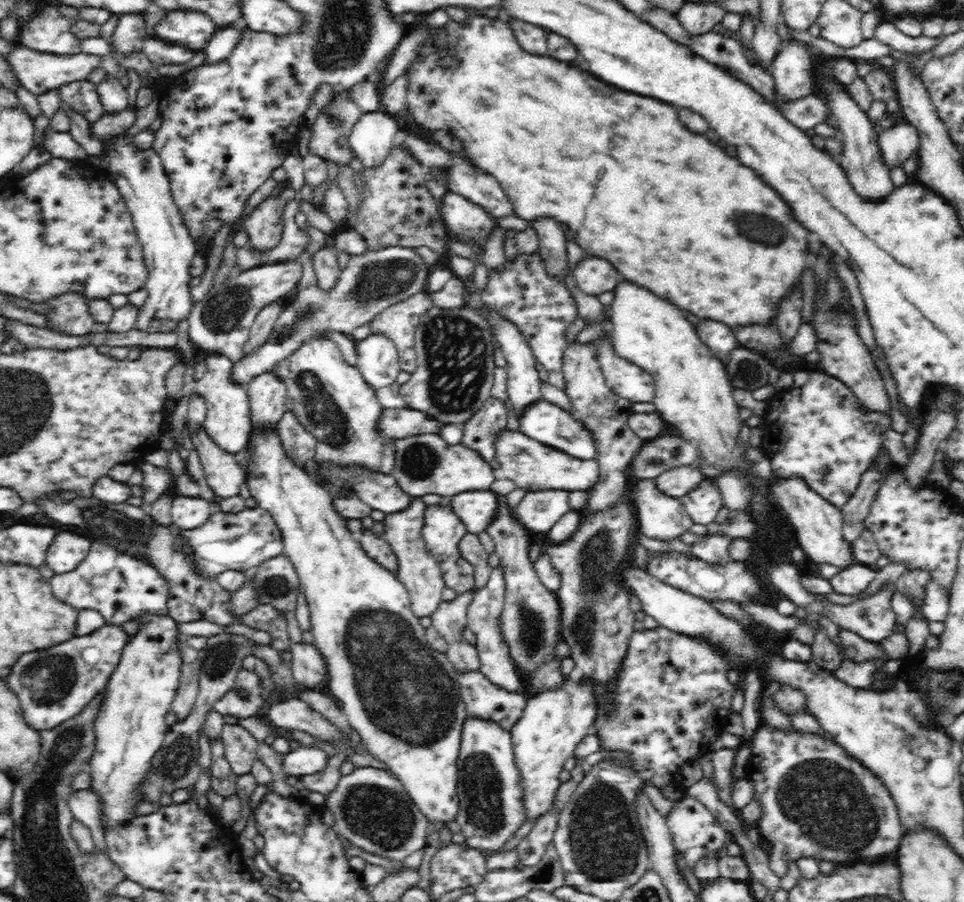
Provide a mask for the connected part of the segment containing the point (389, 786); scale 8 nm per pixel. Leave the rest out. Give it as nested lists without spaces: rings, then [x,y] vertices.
[[[358,768],[348,776],[342,775],[338,786],[325,799],[323,808],[328,808],[334,813],[334,818],[336,818],[335,830],[350,840],[354,846],[359,846],[366,852],[400,862],[407,856],[419,857],[426,846],[429,825],[426,817],[422,815],[404,785],[386,770]]]

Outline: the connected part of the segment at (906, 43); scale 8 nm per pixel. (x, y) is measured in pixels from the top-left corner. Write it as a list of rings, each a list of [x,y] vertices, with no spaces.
[[[884,20],[876,28],[874,39],[884,45],[888,45],[890,50],[902,51],[904,53],[924,53],[925,51],[936,47],[941,41],[941,37],[934,39],[922,35],[919,38],[912,38],[902,34],[898,28],[895,28],[892,22]]]

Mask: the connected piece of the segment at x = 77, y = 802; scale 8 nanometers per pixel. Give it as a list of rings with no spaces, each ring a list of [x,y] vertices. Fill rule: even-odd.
[[[90,788],[73,791],[69,796],[68,804],[73,818],[83,822],[91,830],[94,847],[114,863],[109,856],[104,832],[100,828],[100,816],[102,816],[100,797]]]

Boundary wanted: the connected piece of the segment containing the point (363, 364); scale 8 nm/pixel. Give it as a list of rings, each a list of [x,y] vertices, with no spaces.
[[[371,334],[361,341],[355,340],[357,367],[374,392],[394,384],[401,372],[396,347],[384,335]]]

